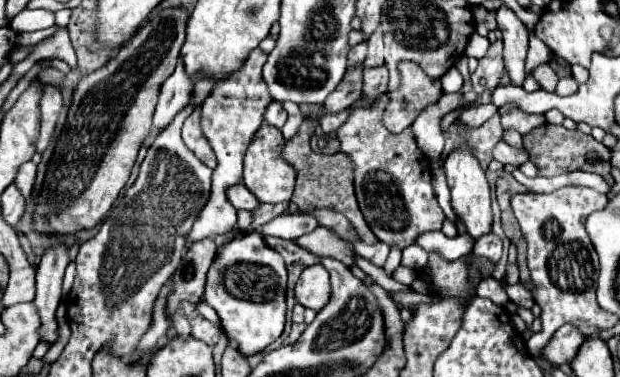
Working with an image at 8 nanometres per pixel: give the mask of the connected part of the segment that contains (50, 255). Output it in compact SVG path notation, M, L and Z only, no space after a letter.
M56 245L42 255L38 273L36 273L36 297L34 305L40 315L40 341L54 345L58 341L58 321L56 309L62 297L62 279L68 267L68 249Z

